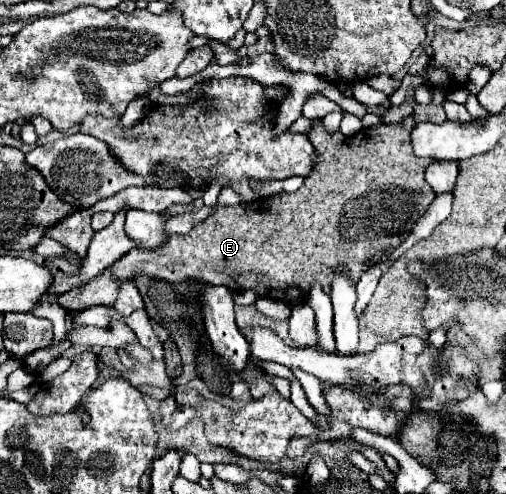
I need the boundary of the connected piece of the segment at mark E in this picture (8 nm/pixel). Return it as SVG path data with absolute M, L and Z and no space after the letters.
M312 122L306 136L310 136L310 142L318 154L318 164L298 192L218 208L206 220L196 224L190 234L174 234L166 240L166 246L158 246L158 250L130 250L98 278L66 294L60 294L56 302L64 310L74 314L96 304L112 306L118 298L118 282L132 280L136 272L146 272L148 276L168 282L196 278L210 284L222 284L234 292L252 288L258 296L282 300L286 304L304 302L312 282L320 282L324 292L330 292L330 278L338 264L348 266L354 282L358 282L364 268L368 268L372 262L378 262L380 258L384 258L386 252L404 242L416 216L422 216L436 198L436 194L424 180L424 170L432 162L432 158L418 158L412 152L410 130L402 128L400 124L368 126L354 136L344 136L342 132L330 134L322 122Z

